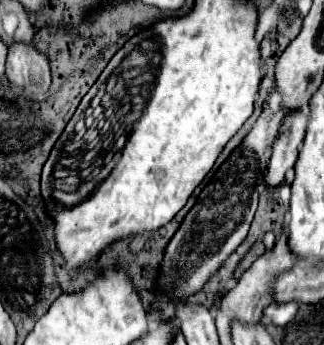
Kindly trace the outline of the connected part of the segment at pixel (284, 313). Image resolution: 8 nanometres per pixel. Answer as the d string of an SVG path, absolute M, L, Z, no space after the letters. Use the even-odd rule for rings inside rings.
M271 303L265 307L263 315L273 323L273 325L287 325L297 313L297 303Z

